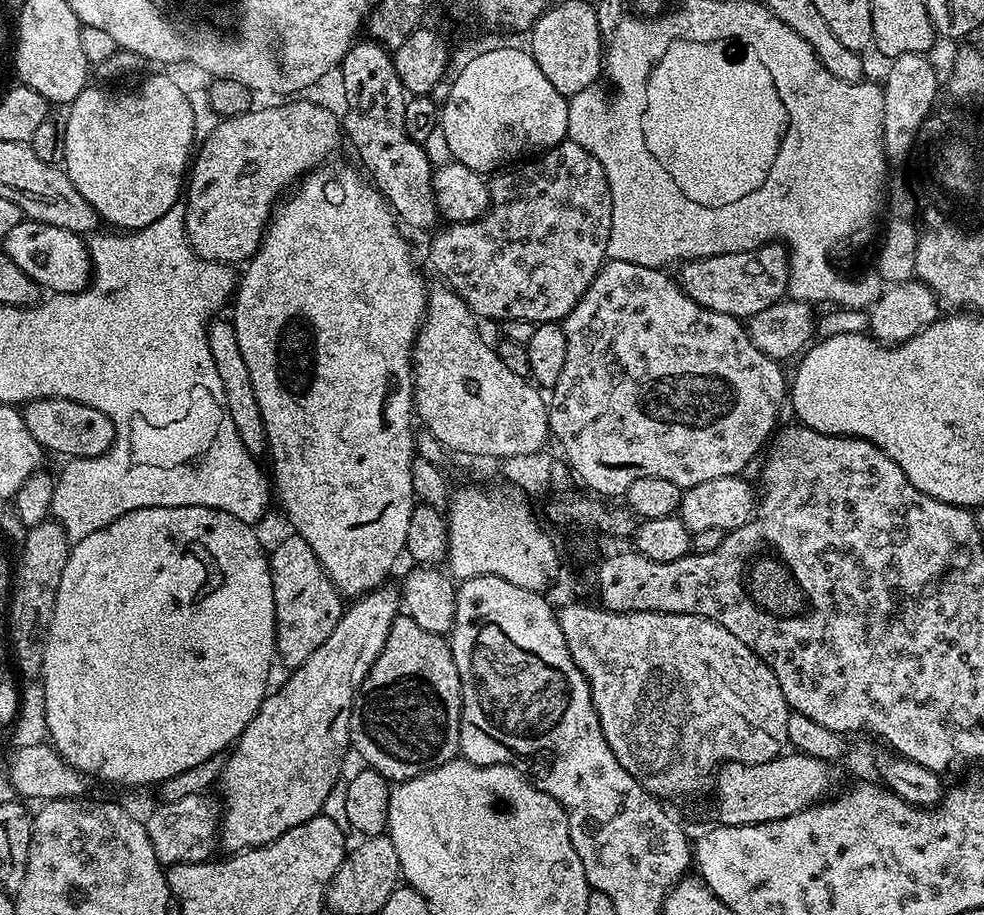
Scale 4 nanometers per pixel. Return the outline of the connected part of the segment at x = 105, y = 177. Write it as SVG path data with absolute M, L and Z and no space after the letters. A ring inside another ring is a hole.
M148 76L137 88L89 86L82 90L82 94L78 94L78 98L74 98L72 103L67 105L66 112L68 112L68 120L63 121L66 150L62 167L67 172L70 182L74 182L78 194L82 194L82 198L86 198L90 206L94 206L94 210L105 225L113 224L116 227L113 229L116 230L145 228L150 226L150 222L158 222L158 218L162 218L162 214L166 214L166 210L170 210L170 206L174 206L181 199L182 189L186 184L186 169L189 167L190 157L194 152L194 114L190 111L187 91L183 87L180 89L170 77Z

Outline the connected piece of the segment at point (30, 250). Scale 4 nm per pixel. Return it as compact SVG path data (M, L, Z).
M26 218L21 224L14 226L14 230L10 230L10 234L2 241L2 248L26 275L34 278L41 289L49 293L80 292L88 287L92 279L92 260L88 256L88 245L81 233Z

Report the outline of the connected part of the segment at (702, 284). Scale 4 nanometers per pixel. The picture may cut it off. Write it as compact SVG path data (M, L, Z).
M764 242L761 245L761 248L759 245L751 252L731 252L683 261L678 268L681 290L694 298L698 306L737 318L751 318L779 304L788 292L788 249L779 242Z

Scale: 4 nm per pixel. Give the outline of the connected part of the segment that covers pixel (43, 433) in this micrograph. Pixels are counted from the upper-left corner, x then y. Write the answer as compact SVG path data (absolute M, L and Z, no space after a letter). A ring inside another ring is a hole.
M45 394L40 400L30 400L23 405L22 415L26 422L26 430L30 430L34 442L38 442L45 453L57 452L63 458L85 460L102 455L114 442L116 435L110 418L102 414L102 410L94 410L94 406L79 404L66 398L58 398L54 394Z

